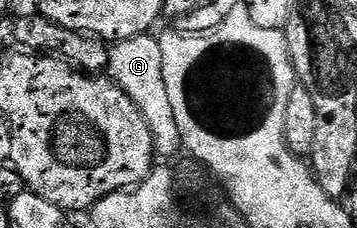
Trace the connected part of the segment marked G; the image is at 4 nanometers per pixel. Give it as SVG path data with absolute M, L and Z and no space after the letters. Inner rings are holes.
M147 34L117 41L110 48L108 76L122 87L132 102L136 102L140 114L144 114L152 130L155 153L159 157L181 153L180 126L176 126L176 114L172 114L172 101L168 99L168 89L164 86L164 54L160 54L158 36Z

